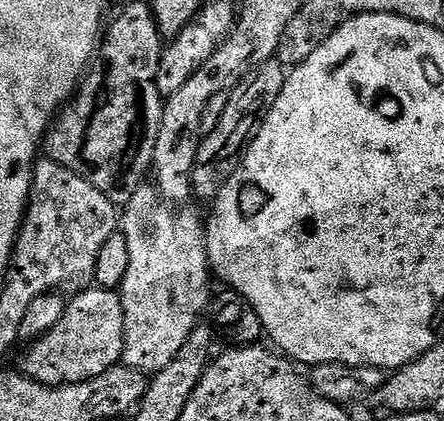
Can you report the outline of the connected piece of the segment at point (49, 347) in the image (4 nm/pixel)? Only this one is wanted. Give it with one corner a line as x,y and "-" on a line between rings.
91,286
69,301
64,318
60,318
56,327
29,345
30,353
23,358
20,368
29,379
50,388
83,384
110,368
119,367
125,337
121,295
108,288

